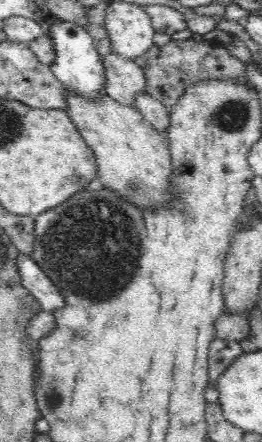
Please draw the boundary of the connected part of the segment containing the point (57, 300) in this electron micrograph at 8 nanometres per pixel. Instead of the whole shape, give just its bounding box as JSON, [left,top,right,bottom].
[17,254,65,310]

